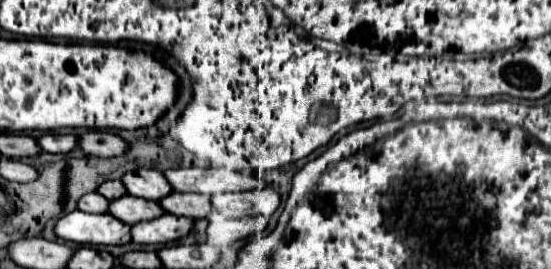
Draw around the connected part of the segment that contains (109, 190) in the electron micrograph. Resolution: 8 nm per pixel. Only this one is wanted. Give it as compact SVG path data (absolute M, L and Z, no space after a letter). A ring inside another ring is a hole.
M107 180L107 182L103 182L103 184L97 188L97 192L99 192L101 196L105 196L107 200L115 200L115 198L121 198L123 194L127 194L127 192L125 192L125 186L121 186L119 180Z

